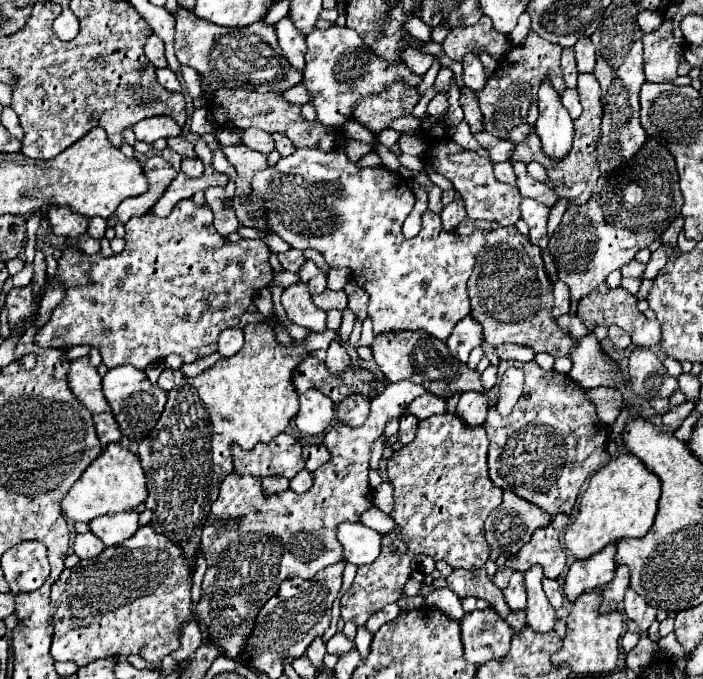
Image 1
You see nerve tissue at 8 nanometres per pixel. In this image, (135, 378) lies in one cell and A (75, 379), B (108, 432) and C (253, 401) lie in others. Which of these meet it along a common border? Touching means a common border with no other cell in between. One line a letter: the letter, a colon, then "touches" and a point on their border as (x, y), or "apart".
A: touches (103, 394)
B: touches (116, 421)
C: touches (157, 420)

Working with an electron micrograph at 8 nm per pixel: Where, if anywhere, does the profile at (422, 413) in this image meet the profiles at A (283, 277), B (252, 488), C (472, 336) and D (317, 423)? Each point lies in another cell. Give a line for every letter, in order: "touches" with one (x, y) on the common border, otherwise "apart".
A: apart
B: touches (415, 398)
C: apart
D: apart

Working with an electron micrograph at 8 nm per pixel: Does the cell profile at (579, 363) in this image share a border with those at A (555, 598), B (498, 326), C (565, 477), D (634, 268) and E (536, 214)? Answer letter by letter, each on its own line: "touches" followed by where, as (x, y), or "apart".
A: apart
B: touches (570, 347)
C: touches (577, 382)
D: apart
E: apart

